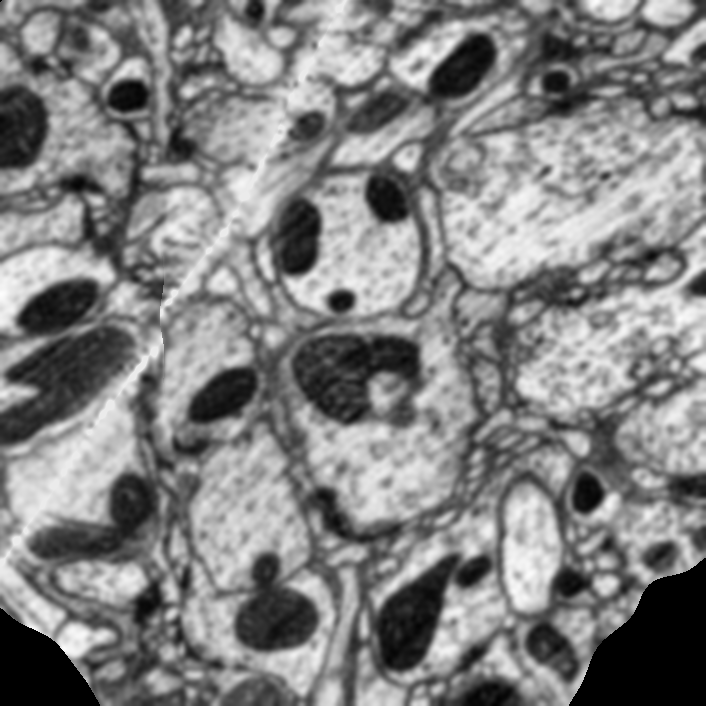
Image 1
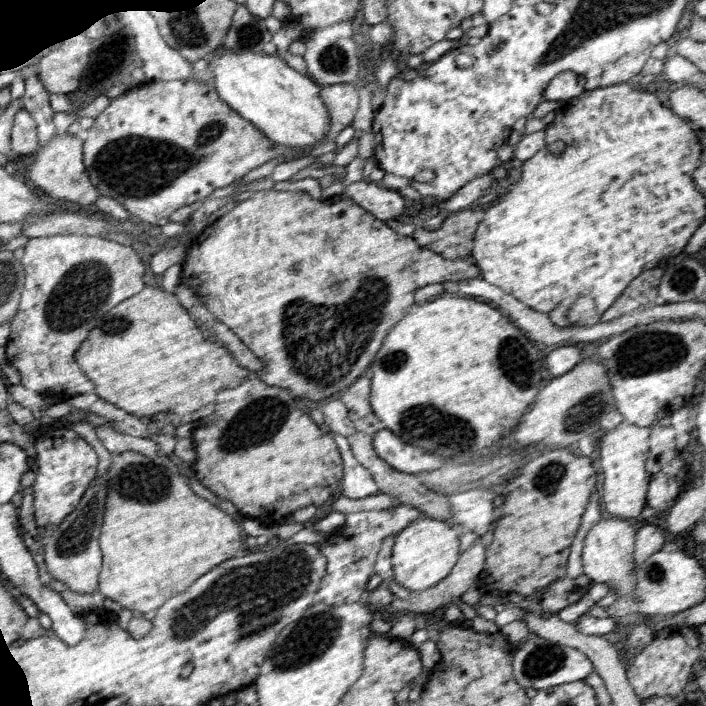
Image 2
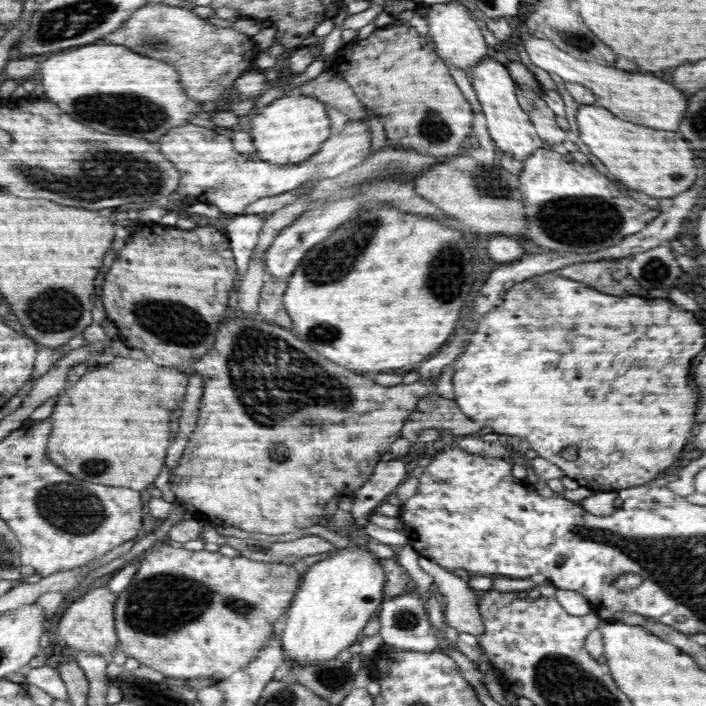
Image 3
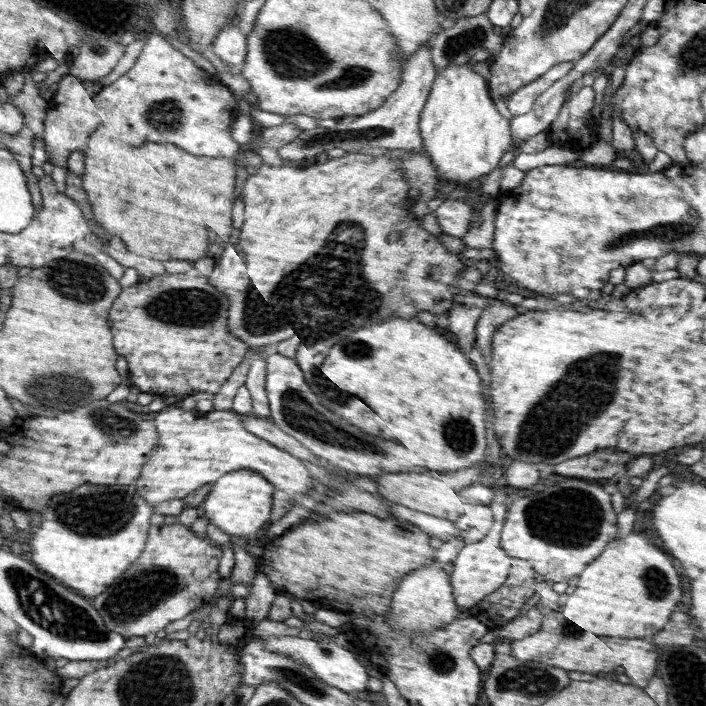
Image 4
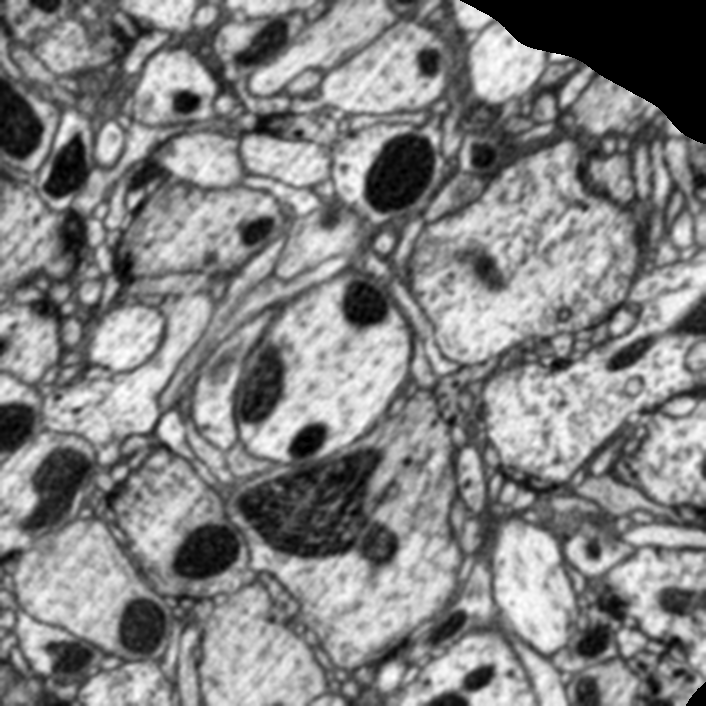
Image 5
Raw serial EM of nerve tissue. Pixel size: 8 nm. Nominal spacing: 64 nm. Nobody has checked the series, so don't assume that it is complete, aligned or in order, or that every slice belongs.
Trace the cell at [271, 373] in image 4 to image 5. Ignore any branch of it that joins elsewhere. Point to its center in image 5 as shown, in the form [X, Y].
[216, 383]

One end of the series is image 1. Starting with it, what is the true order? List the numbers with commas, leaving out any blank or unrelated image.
1, 2, 3, 5, 4

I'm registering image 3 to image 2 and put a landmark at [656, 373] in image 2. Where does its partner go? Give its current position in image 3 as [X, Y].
[581, 198]

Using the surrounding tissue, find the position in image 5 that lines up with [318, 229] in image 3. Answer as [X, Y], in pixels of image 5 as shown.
[223, 378]

